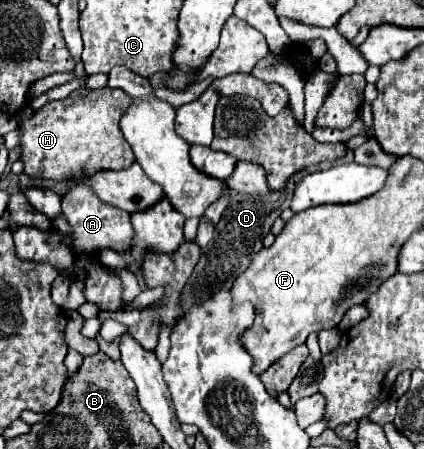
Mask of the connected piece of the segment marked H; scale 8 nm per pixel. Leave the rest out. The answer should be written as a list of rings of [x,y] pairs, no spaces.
[[[108,86],[100,90],[90,88],[78,88],[64,100],[54,100],[44,104],[30,120],[24,120],[22,126],[22,162],[24,172],[32,178],[52,178],[52,180],[68,180],[72,174],[78,174],[80,170],[88,170],[90,174],[98,170],[122,170],[134,164],[134,154],[130,144],[124,140],[124,134],[120,130],[120,118],[124,116],[124,110],[132,104],[132,98],[124,94],[124,90],[112,90]]]

